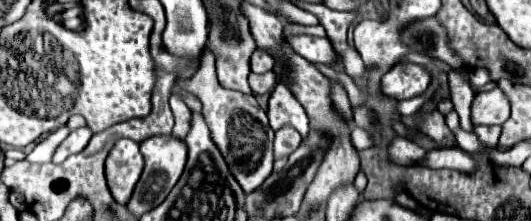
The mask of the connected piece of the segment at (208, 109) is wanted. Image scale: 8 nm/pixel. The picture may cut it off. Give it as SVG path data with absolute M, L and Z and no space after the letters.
M204 54L204 66L200 66L200 74L188 82L188 86L180 86L182 90L188 90L196 94L202 102L202 114L208 122L208 128L212 130L212 140L216 146L220 146L220 152L224 152L224 158L234 174L234 178L240 182L240 186L246 192L258 190L264 180L272 174L272 138L274 132L268 124L266 112L258 106L256 98L252 94L242 94L238 90L224 88L216 78L216 68L212 54Z

